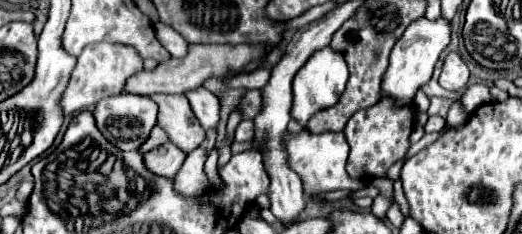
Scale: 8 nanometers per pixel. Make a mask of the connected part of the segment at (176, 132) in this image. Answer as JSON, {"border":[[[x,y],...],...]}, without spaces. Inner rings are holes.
{"border":[[[158,95],[152,97],[158,107],[158,125],[168,133],[170,141],[178,145],[184,153],[194,151],[206,137],[206,131],[194,117],[186,95]]]}

